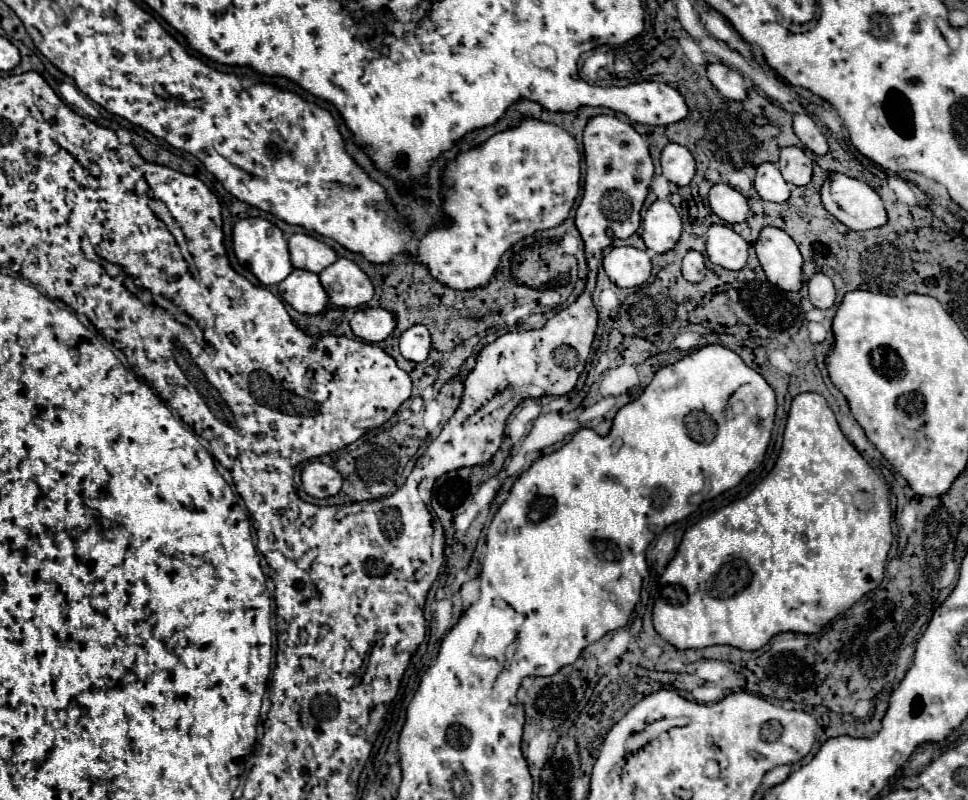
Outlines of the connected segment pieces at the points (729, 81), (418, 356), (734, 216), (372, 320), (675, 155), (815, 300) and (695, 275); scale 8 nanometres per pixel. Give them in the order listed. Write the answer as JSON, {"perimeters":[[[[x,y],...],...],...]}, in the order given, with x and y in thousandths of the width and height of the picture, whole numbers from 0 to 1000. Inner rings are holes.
{"perimeters":[[[[738,78],[731,80],[731,100],[738,105],[738,110],[754,123],[754,125],[769,125],[771,123],[771,108],[769,108],[769,98],[764,90],[752,85],[746,78]]],[[[432,405],[413,420],[413,443],[424,453],[438,453],[444,443],[444,415]]],[[[738,230],[733,235],[731,243],[733,258],[738,263],[738,268],[742,268],[748,278],[752,280],[760,280],[760,278],[769,278],[773,270],[773,250],[756,233],[752,230]]],[[[376,385],[368,388],[366,398],[362,400],[362,410],[368,423],[376,428],[393,428],[405,418],[409,408],[407,393],[395,385]]],[[[696,178],[688,180],[684,188],[682,203],[684,203],[686,220],[698,233],[709,233],[717,223],[717,215],[719,215],[717,198],[711,190],[711,185],[702,180],[696,180]]],[[[849,340],[839,343],[835,350],[835,370],[843,385],[857,385],[864,373],[864,363],[862,363],[860,350]]],[[[713,313],[707,325],[705,325],[705,343],[711,353],[725,353],[727,348],[727,340],[729,340],[729,333],[727,333],[727,320],[719,313]]]]}

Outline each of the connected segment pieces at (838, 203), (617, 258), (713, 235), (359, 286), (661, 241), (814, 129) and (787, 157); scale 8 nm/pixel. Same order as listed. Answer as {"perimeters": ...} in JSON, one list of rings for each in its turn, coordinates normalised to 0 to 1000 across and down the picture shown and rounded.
{"perimeters":[[[[860,215],[860,218],[851,225],[851,230],[849,230],[849,235],[847,235],[847,248],[849,248],[849,258],[851,258],[864,275],[868,275],[874,285],[878,285],[878,288],[882,288],[882,290],[913,283],[915,275],[917,275],[909,245],[907,245],[895,228],[884,225],[884,223],[878,223],[878,220],[874,220],[874,218]]],[[[640,308],[632,310],[624,320],[624,338],[636,358],[649,360],[665,355],[674,340],[674,330],[669,315],[653,308]]],[[[736,280],[729,293],[729,318],[736,330],[764,338],[773,323],[773,305],[750,280]]],[[[349,323],[347,330],[335,335],[329,348],[341,378],[351,385],[370,385],[386,370],[382,348],[360,323]]],[[[678,250],[663,278],[663,300],[667,310],[686,318],[698,308],[702,290],[705,278],[698,260],[690,250]]],[[[820,143],[820,165],[826,173],[826,178],[841,193],[851,195],[855,190],[855,180],[849,163],[835,143]]],[[[822,183],[808,185],[804,208],[810,225],[822,233],[831,233],[839,223],[839,200],[831,193],[829,185],[822,185]]]]}

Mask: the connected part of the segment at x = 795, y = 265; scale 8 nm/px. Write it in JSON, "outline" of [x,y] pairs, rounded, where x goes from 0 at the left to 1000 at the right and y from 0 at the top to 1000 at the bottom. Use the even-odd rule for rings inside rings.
{"outline":[[[787,285],[781,305],[781,320],[793,350],[814,365],[829,360],[829,318],[822,303],[806,285]]]}

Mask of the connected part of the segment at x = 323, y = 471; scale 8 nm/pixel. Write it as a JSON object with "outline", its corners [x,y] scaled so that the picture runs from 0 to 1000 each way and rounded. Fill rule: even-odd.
{"outline":[[[318,578],[312,588],[312,608],[324,623],[339,623],[351,615],[353,595],[335,578]]]}

